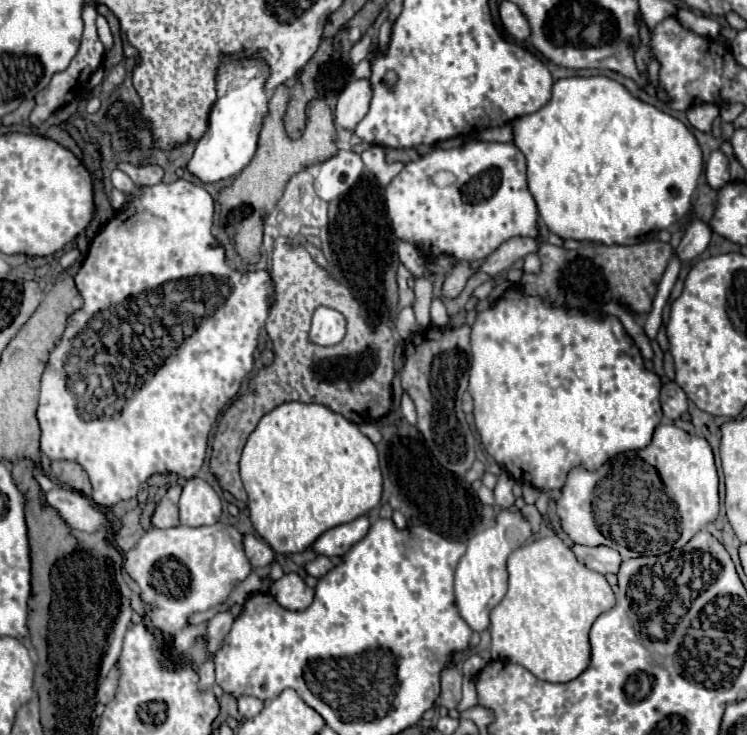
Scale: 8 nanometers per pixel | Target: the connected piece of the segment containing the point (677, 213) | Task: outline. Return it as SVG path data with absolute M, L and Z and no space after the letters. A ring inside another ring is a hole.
M567 77L559 79L553 85L553 97L551 101L541 107L537 113L523 115L513 121L513 133L515 133L515 145L521 149L521 153L527 159L527 181L529 189L537 201L539 207L539 217L547 225L547 229L561 239L575 239L583 243L603 243L603 245L635 245L639 243L645 235L653 231L663 231L665 227L671 227L683 219L693 205L693 193L697 189L699 175L703 171L703 157L701 149L697 145L695 135L675 117L655 109L653 105L647 105L639 99L635 99L621 83L609 79L609 77Z

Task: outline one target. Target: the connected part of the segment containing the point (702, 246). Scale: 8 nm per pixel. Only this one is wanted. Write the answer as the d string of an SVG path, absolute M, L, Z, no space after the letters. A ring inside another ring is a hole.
M695 219L687 227L677 253L683 261L691 261L691 259L699 257L709 247L709 243L711 243L711 227L707 223L703 223L701 219Z

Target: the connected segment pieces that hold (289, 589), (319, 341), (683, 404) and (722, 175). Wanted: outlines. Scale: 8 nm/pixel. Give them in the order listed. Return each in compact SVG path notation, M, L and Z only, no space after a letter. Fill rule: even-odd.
M295 573L283 575L279 581L275 581L271 585L271 595L289 611L305 611L313 601L313 589L307 587L305 581Z
M319 305L313 313L313 323L309 331L309 341L315 345L337 345L347 331L347 321L343 315L331 307Z
M675 381L661 387L661 407L667 419L679 419L687 411L687 395Z
M713 151L707 167L705 167L705 179L707 185L713 189L721 189L729 183L729 159L721 151Z

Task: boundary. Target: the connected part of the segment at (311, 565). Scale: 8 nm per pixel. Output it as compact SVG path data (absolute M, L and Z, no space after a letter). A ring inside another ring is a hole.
M317 555L317 559L313 559L313 561L309 561L307 565L305 565L305 571L307 571L307 575L313 575L313 577L323 577L329 569L333 569L335 565L339 563L339 557L325 557L325 555Z

